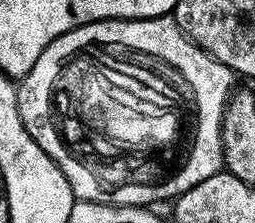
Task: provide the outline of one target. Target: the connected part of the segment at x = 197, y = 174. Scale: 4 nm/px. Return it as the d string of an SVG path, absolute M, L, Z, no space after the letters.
M160 17L157 19L102 19L99 23L90 23L75 27L69 33L57 37L37 57L33 69L23 76L18 84L19 93L19 112L21 121L25 129L29 129L29 137L49 153L51 160L65 173L69 181L71 191L75 194L76 200L85 202L107 203L107 195L99 191L99 183L59 147L59 139L55 139L55 131L51 131L51 119L47 119L47 95L51 95L51 71L59 67L59 59L63 55L71 55L75 47L83 47L83 43L91 43L91 39L123 39L123 43L131 43L131 47L143 47L143 51L155 51L155 55L163 55L163 59L171 59L175 67L183 67L183 75L195 83L195 95L199 95L199 107L203 107L203 127L199 127L199 143L195 143L195 155L191 155L191 163L187 163L187 171L175 179L175 183L167 183L167 187L123 187L123 191L115 191L111 195L111 204L125 207L147 207L156 205L162 199L168 201L183 195L193 185L201 185L205 177L213 177L218 171L224 170L223 150L221 149L221 117L227 104L227 98L231 96L233 90L233 72L221 61L217 61L207 52L203 51L197 44L188 39L183 31L176 25L174 18Z

